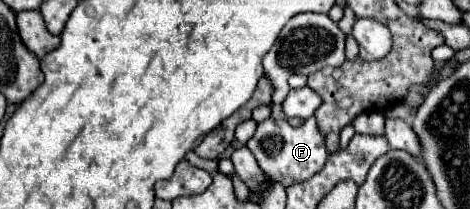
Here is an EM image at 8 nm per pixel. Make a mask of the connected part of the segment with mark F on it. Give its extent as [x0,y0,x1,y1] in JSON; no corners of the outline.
[247,117,329,187]

